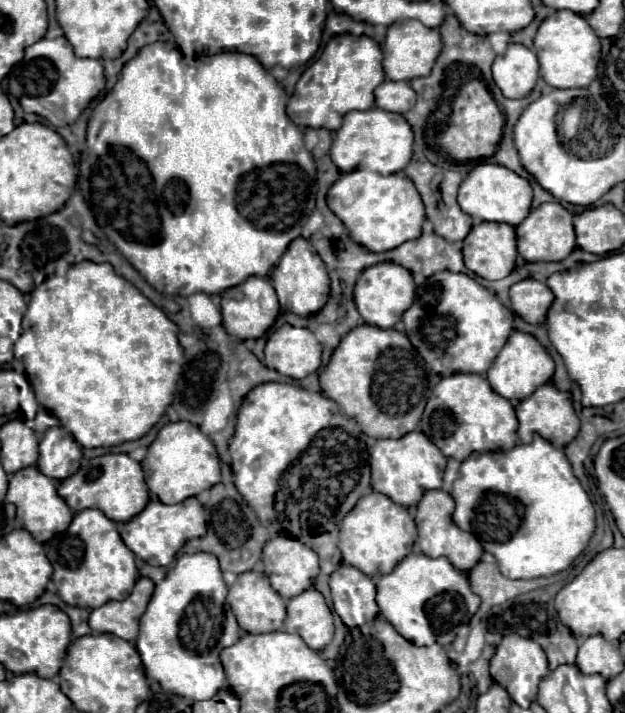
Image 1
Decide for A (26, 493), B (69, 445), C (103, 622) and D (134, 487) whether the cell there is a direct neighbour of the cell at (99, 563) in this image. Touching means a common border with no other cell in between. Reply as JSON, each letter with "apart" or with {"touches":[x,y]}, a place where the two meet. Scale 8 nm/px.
{"A":{"touches":[62,531]},"B":"apart","C":{"touches":[118,600]},"D":{"touches":[101,511]}}

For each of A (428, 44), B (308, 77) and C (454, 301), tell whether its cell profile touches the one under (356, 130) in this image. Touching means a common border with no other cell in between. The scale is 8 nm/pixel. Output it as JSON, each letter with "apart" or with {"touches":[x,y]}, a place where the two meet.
{"A":"apart","B":{"touches":[350,111]},"C":"apart"}

